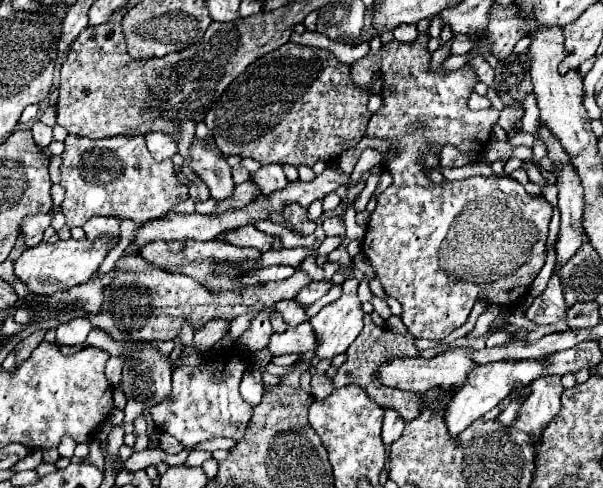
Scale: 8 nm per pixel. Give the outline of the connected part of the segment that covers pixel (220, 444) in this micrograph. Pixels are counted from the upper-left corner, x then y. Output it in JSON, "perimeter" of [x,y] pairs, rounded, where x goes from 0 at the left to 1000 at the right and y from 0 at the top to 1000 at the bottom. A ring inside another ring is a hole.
{"perimeter":[[[353,898],[328,910],[322,918],[353,928],[358,922],[383,922],[386,914],[390,914],[390,902],[383,902],[383,898]]]}

